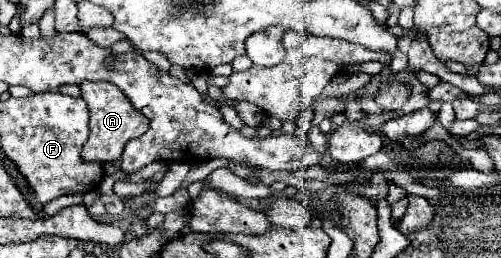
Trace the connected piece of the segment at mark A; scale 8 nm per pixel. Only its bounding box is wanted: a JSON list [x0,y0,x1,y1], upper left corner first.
[82,82,148,162]

